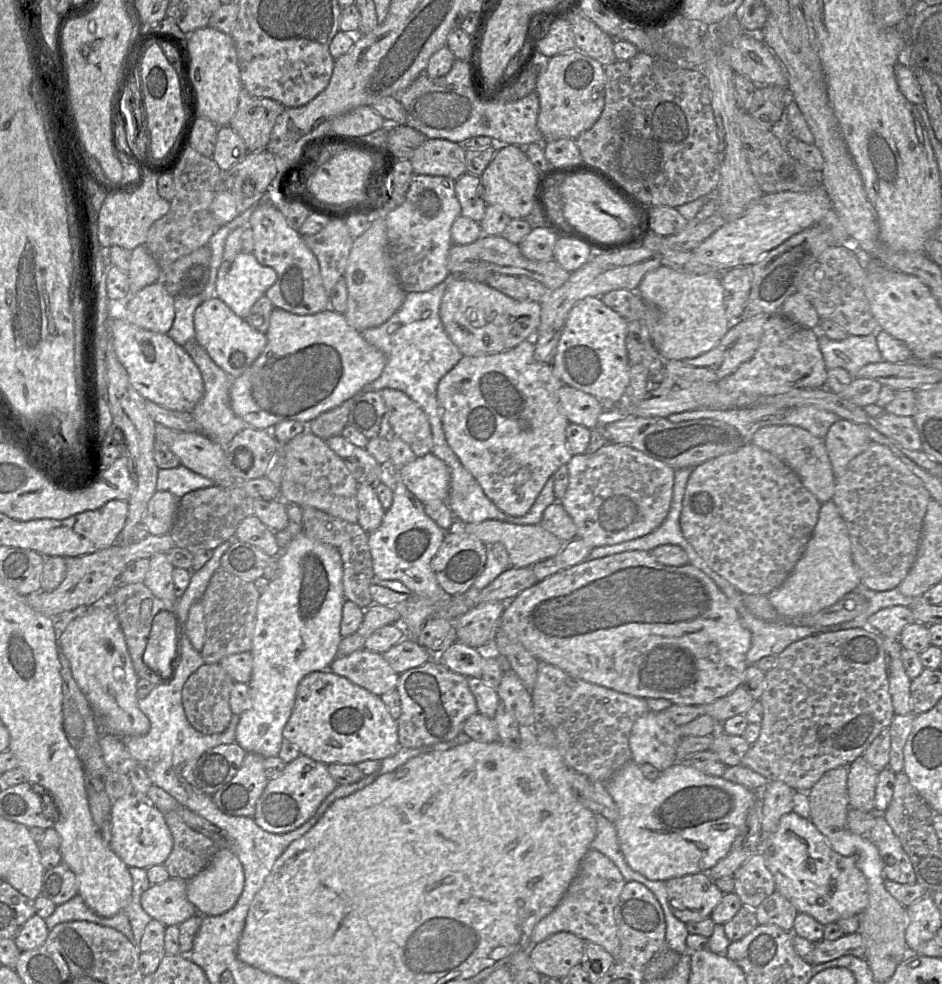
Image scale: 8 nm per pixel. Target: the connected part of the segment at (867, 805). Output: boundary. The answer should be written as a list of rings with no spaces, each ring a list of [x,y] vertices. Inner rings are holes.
[[[862,756],[849,765],[847,791],[850,808],[865,812],[875,810],[878,773]]]

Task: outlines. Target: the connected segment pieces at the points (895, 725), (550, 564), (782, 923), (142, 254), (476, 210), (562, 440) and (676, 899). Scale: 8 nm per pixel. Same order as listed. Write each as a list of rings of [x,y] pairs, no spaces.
[[[894,715],[889,726],[890,730],[890,758],[888,768],[894,773],[902,772],[904,769],[904,746],[912,731],[915,715]]]
[[[577,537],[565,543],[560,552],[546,560],[534,564],[531,568],[538,581],[575,566],[586,560],[592,547]]]
[[[775,891],[755,909],[758,925],[776,925],[792,931],[794,920],[799,912],[779,892]]]
[[[140,245],[131,251],[127,274],[131,296],[145,286],[157,282],[160,275],[160,267],[150,251],[144,245]]]
[[[468,172],[461,175],[455,181],[455,193],[461,205],[461,215],[479,223],[487,206],[482,199],[480,176]]]
[[[525,340],[511,349],[499,353],[480,356],[463,355],[459,362],[440,379],[436,389],[437,402],[441,410],[442,426],[449,446],[458,456],[463,466],[479,483],[485,495],[498,509],[510,516],[525,515],[534,504],[548,479],[552,477],[562,465],[567,465],[572,456],[566,441],[566,428],[570,422],[561,408],[558,395],[558,391],[563,385],[563,382],[555,374],[551,364],[535,359],[534,350],[535,341]]]
[[[707,873],[672,878],[665,883],[669,908],[683,923],[710,917],[724,895]]]

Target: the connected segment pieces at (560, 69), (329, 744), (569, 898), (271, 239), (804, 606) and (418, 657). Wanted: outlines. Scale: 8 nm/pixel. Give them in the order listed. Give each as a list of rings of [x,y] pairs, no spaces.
[[[577,49],[556,55],[538,75],[535,92],[539,97],[537,127],[543,139],[576,139],[595,124],[603,111],[605,67]]]
[[[330,669],[311,672],[299,682],[292,713],[283,729],[283,737],[298,747],[300,754],[325,765],[356,765],[365,760],[381,761],[394,755],[400,746],[397,720],[390,715],[380,696],[335,674]]]
[[[590,848],[578,872],[556,908],[534,927],[531,941],[538,944],[558,932],[571,932],[584,941],[602,946],[616,962],[619,951],[618,929],[614,910],[626,884],[618,867],[601,852]]]
[[[263,201],[256,205],[249,227],[253,231],[253,255],[261,265],[273,268],[277,274],[275,283],[265,293],[273,306],[298,315],[328,309],[330,293],[323,286],[318,260],[299,232],[290,227],[283,212],[269,201]]]
[[[833,500],[821,504],[818,521],[806,548],[786,580],[767,594],[780,617],[790,620],[827,608],[861,586],[852,558],[848,527]]]
[[[404,638],[388,651],[382,653],[392,669],[398,673],[425,664],[432,659],[432,653],[417,641]]]

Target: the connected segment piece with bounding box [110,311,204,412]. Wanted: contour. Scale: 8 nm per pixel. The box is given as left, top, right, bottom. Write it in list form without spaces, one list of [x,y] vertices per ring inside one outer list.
[[[116,311],[110,318],[110,337],[131,385],[146,401],[170,410],[191,412],[203,397],[204,383],[199,368],[185,349],[167,334],[142,329]]]

